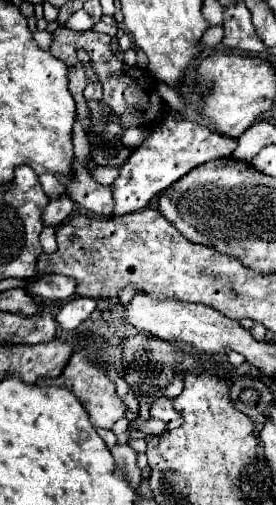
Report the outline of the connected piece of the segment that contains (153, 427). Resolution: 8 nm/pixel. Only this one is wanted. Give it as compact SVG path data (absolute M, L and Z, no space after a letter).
M136 418L136 420L132 420L132 426L138 428L138 430L142 430L142 432L146 432L146 434L150 434L150 436L158 436L158 434L166 432L166 426L162 424L162 420L154 420L154 418L150 418L146 422L142 422L140 418Z

